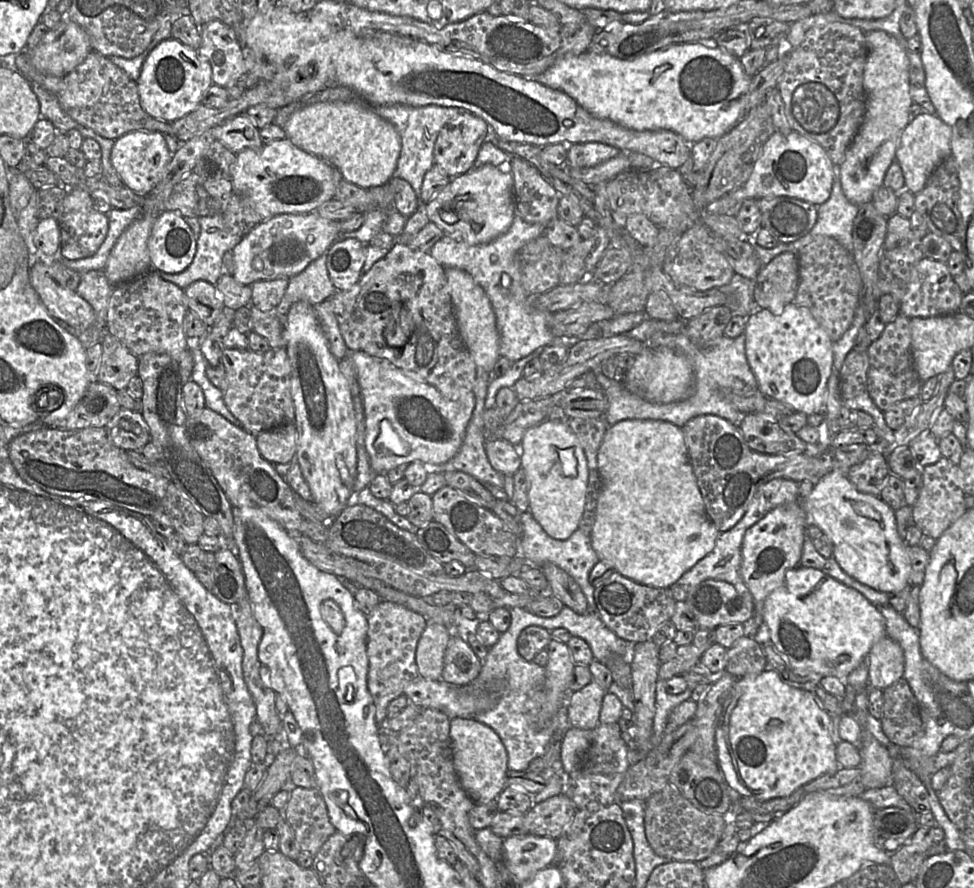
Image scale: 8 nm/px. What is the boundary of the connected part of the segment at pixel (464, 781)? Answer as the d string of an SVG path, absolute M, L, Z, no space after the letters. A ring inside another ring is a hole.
M453 718L450 721L450 742L453 764L460 785L475 804L496 800L506 786L507 751L497 733L474 718Z

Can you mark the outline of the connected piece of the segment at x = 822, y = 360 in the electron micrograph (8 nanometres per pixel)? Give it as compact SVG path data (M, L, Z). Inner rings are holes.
M795 302L783 311L761 309L748 317L745 354L758 389L767 397L806 415L824 414L827 383L833 367L833 341L809 309Z

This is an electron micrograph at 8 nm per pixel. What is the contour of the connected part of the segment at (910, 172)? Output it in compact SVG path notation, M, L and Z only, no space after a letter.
M927 112L919 114L907 124L895 156L895 161L899 163L904 175L905 190L915 195L924 188L937 165L951 155L951 136L950 126L937 115Z

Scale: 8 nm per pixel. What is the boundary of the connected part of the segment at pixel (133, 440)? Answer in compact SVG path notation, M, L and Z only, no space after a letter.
M121 409L106 430L112 444L124 451L141 452L150 442L149 428L141 412L135 410Z

